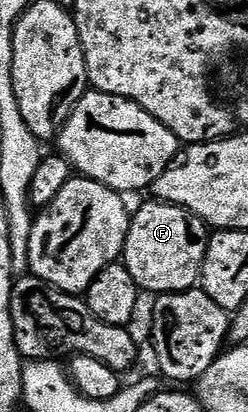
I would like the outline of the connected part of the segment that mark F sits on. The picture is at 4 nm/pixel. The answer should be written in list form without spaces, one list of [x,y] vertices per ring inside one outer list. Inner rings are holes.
[[[150,200],[131,215],[129,236],[121,255],[122,265],[139,285],[140,291],[161,294],[179,294],[192,289],[200,281],[207,251],[209,227],[196,214],[168,202]]]

